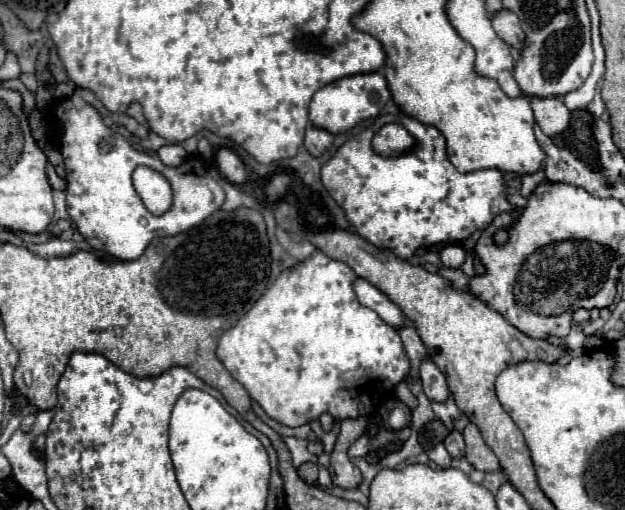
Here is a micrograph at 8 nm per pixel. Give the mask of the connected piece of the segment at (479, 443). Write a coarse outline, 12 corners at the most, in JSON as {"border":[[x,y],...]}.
{"border":[[473,423],[463,429],[465,457],[479,471],[501,471]]}

